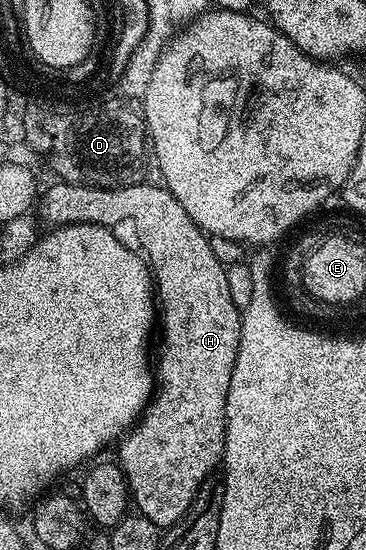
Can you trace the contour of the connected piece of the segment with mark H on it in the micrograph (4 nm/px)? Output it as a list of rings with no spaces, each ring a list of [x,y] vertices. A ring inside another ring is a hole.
[[[67,182],[55,183],[56,184],[50,185],[49,188],[45,190],[44,197],[42,197],[41,200],[39,197],[38,200],[38,212],[40,208],[40,216],[48,223],[48,226],[63,226],[66,224],[103,224],[105,226],[117,226],[116,224],[122,223],[123,220],[132,220],[133,226],[136,227],[136,236],[140,239],[141,246],[139,245],[139,247],[142,249],[143,255],[146,257],[146,263],[154,277],[154,292],[158,297],[158,324],[159,327],[160,324],[164,327],[164,345],[160,348],[160,365],[155,365],[154,368],[154,380],[158,385],[158,391],[153,395],[152,399],[148,401],[140,419],[136,421],[131,431],[119,441],[118,449],[120,448],[120,457],[118,457],[118,463],[120,469],[124,472],[124,477],[128,480],[130,500],[134,505],[135,511],[139,513],[139,515],[150,518],[150,522],[154,522],[161,530],[167,530],[186,515],[188,507],[194,502],[196,491],[202,486],[202,482],[221,467],[224,459],[226,394],[230,390],[230,374],[234,370],[234,362],[238,358],[240,317],[242,312],[241,309],[236,308],[234,302],[231,301],[226,268],[225,265],[220,265],[220,260],[216,257],[215,250],[212,249],[213,241],[192,221],[190,214],[186,214],[186,210],[182,210],[178,198],[174,198],[174,194],[170,194],[167,188],[161,186],[159,183],[156,183],[156,185],[143,184],[143,182],[126,184],[123,188],[95,188],[94,186],[86,186],[85,184],[70,184]]]

